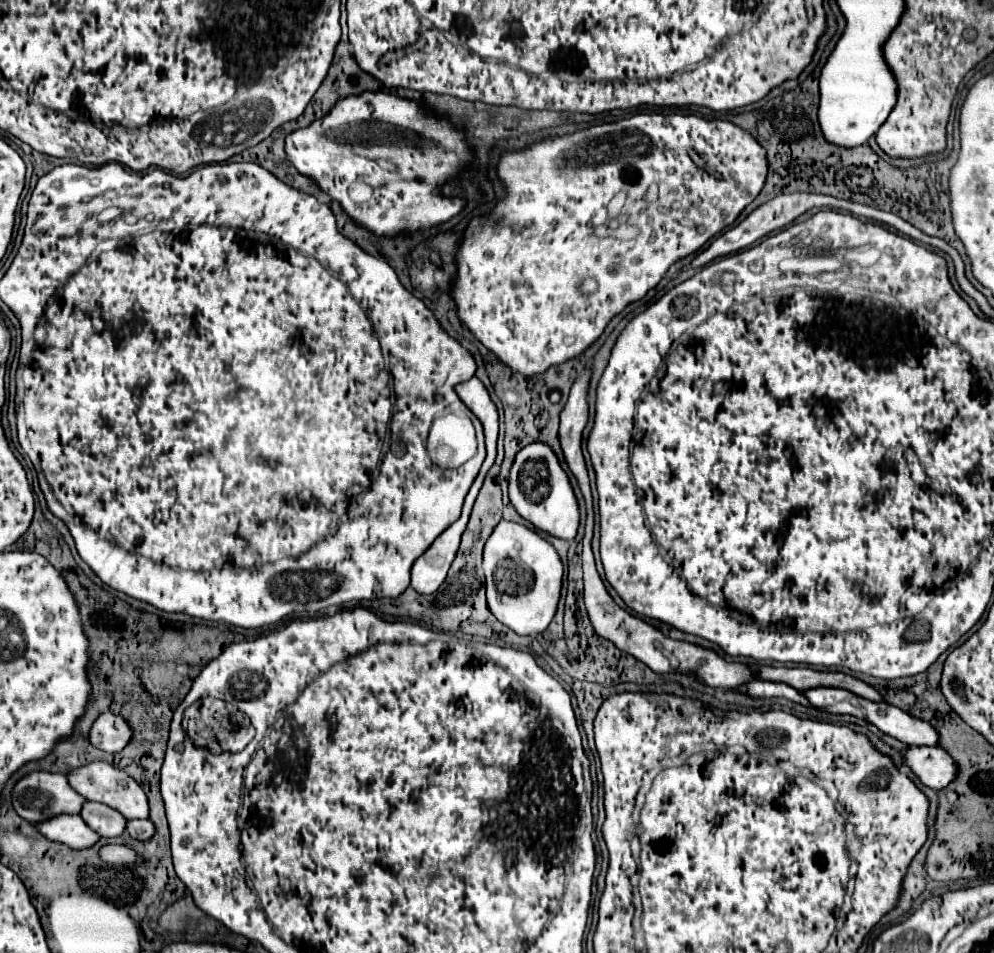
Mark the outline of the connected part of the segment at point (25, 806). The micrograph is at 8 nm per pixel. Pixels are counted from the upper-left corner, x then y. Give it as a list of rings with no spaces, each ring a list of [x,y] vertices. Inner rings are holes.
[[[35,771],[35,773],[29,773],[27,777],[23,777],[21,781],[17,781],[17,785],[13,787],[13,807],[15,807],[15,811],[33,825],[49,821],[49,819],[53,819],[57,815],[63,815],[63,813],[79,815],[85,803],[87,803],[87,799],[79,797],[79,793],[69,785],[67,777],[61,775],[61,773]]]

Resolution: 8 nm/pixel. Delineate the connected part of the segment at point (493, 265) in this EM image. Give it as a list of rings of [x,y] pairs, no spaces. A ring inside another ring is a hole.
[[[639,113],[639,115],[633,115],[631,119],[621,119],[617,123],[593,125],[593,127],[577,131],[573,135],[563,135],[563,137],[545,139],[541,143],[533,143],[531,149],[527,149],[523,153],[505,153],[499,161],[497,173],[507,183],[509,195],[507,195],[505,201],[497,203],[495,211],[489,217],[477,217],[467,227],[465,239],[461,241],[459,251],[457,251],[459,271],[457,271],[457,277],[453,281],[451,295],[457,303],[459,319],[475,333],[475,337],[489,351],[493,351],[513,371],[521,371],[523,375],[535,375],[535,373],[543,373],[547,367],[551,367],[555,363],[563,363],[567,359],[581,355],[603,333],[605,325],[611,321],[613,315],[623,311],[629,303],[641,299],[649,289],[653,289],[661,281],[661,277],[665,275],[669,265],[673,265],[675,261],[695,253],[699,247],[705,245],[705,241],[709,241],[713,235],[717,235],[719,231],[729,227],[737,219],[737,215],[759,195],[759,191],[765,183],[765,177],[767,177],[767,157],[765,157],[765,149],[747,131],[729,123],[728,120],[707,120],[697,115],[667,115],[665,117],[665,115],[657,113]],[[689,153],[697,153],[711,171],[707,173],[707,171],[699,169],[693,163],[693,159],[689,157]],[[653,185],[657,187],[657,201],[645,203],[645,193]],[[619,191],[629,193],[627,201],[625,201],[627,225],[633,225],[633,227],[639,229],[639,235],[635,239],[629,239],[629,241],[617,239],[613,235],[609,235],[609,237],[597,237],[595,235],[595,227],[605,223],[607,203]]]

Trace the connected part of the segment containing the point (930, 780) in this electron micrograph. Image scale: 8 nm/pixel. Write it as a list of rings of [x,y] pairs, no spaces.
[[[909,747],[905,763],[921,779],[923,785],[945,789],[957,777],[957,763],[943,747]]]

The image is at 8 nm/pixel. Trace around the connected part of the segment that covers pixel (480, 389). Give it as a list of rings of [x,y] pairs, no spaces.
[[[471,377],[465,383],[459,383],[455,391],[461,397],[461,401],[481,419],[483,429],[485,429],[485,443],[487,443],[487,457],[485,457],[483,465],[493,465],[495,457],[497,457],[499,413],[497,413],[495,403],[489,397],[489,391],[477,377]]]

